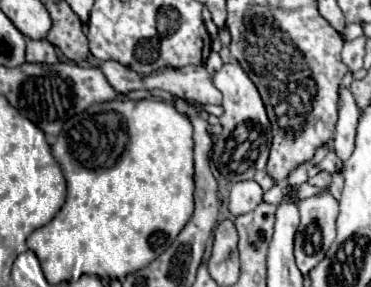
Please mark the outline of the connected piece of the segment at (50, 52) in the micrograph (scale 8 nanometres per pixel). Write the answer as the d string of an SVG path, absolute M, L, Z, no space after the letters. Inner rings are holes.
M28 39L26 61L30 61L30 63L48 63L48 65L56 65L56 63L58 63L56 47L54 47L52 43L48 43L46 39L40 39L40 41Z

